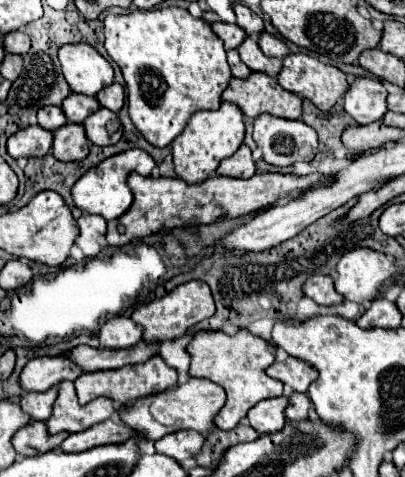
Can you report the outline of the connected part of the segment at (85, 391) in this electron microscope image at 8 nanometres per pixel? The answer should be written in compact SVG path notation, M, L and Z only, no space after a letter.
M153 356L151 360L147 360L143 364L131 364L131 366L119 368L119 370L101 370L101 372L91 372L91 374L81 374L75 380L79 404L87 404L99 396L107 396L117 404L127 404L137 398L163 392L175 384L177 384L177 370L167 366L161 356Z

